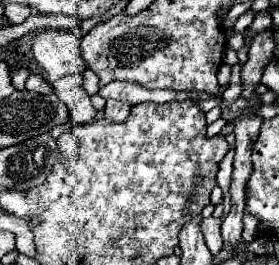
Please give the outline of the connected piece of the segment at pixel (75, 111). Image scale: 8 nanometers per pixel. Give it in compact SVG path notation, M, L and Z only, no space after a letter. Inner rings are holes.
M81 73L57 79L53 83L53 89L55 89L55 95L67 105L69 119L75 125L77 123L91 123L95 119L97 111L91 105L87 91L83 89L83 77L81 77Z

